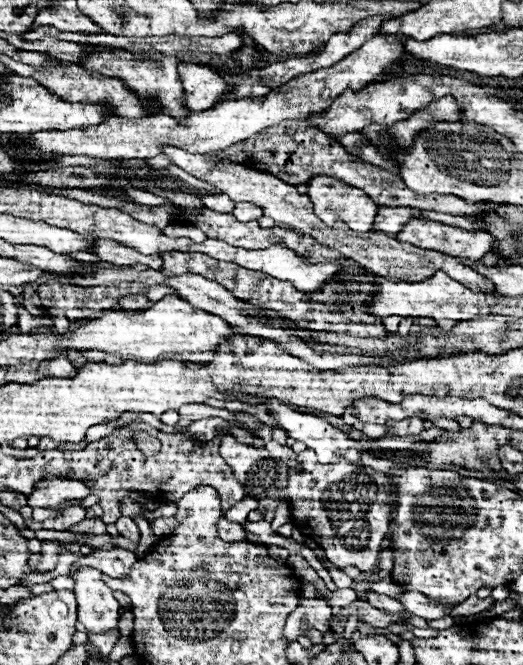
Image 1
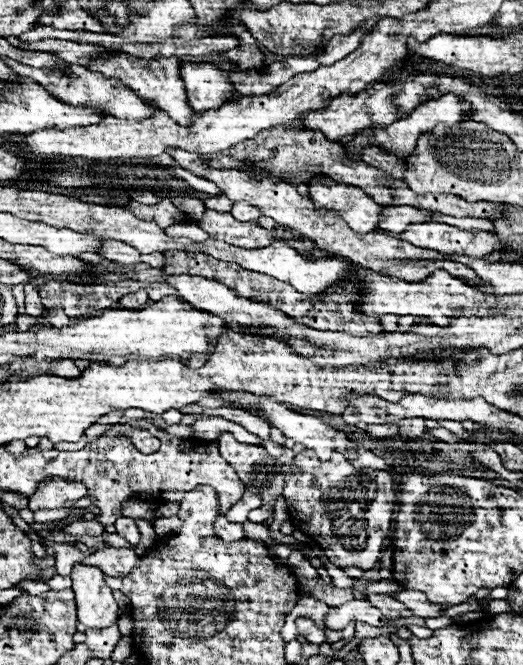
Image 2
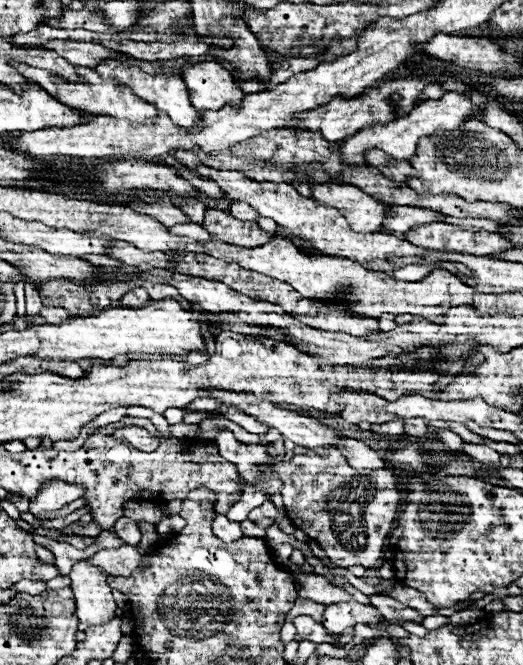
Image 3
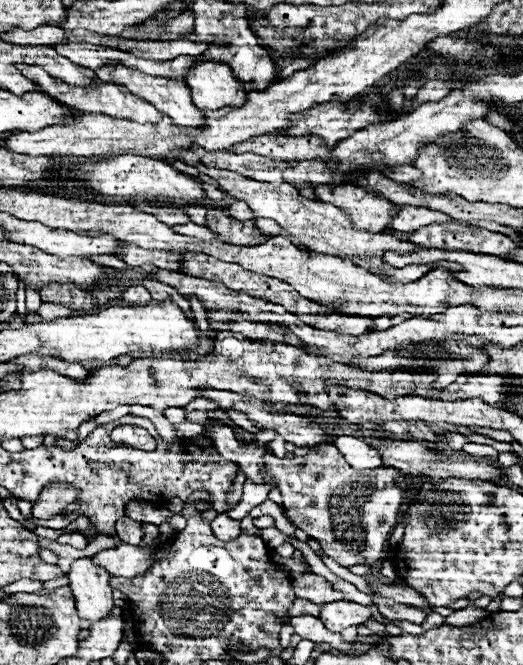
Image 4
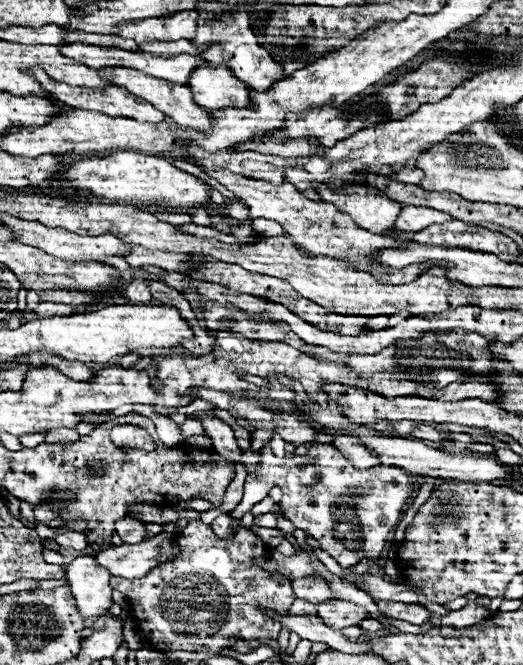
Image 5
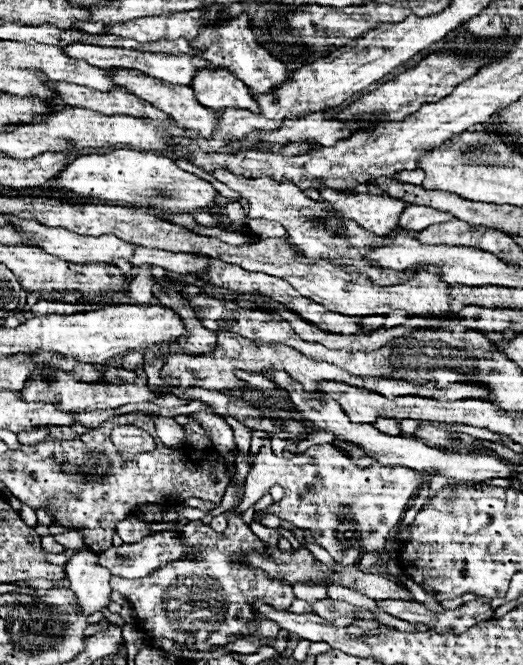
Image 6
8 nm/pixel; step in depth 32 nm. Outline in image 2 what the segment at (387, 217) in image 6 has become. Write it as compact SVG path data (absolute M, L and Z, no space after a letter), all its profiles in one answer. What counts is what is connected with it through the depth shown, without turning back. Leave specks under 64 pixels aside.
M312 178L308 182L310 198L316 208L336 210L340 218L348 222L354 232L374 232L380 216L380 204L376 204L370 196L360 192L360 188L352 188L346 184L336 184L328 178Z

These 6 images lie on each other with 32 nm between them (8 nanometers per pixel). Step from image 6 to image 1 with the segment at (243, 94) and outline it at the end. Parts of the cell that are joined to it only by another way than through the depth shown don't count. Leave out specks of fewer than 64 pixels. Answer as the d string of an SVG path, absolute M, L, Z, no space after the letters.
M178 64L180 82L184 86L184 106L190 112L200 112L216 106L218 98L228 92L220 72L204 68L204 64Z

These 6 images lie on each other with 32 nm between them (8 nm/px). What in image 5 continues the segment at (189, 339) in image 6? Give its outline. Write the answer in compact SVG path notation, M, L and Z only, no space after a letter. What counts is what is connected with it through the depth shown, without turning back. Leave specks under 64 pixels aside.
M198 324L192 326L194 328L194 340L188 340L188 344L182 344L190 354L194 356L202 356L208 354L214 348L214 336L208 330L202 330Z

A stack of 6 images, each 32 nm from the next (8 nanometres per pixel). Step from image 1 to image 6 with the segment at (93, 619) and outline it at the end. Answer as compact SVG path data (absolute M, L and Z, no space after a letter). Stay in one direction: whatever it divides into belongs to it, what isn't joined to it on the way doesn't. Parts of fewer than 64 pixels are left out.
M76 552L72 560L64 566L64 570L84 616L92 616L108 608L112 592L108 580L112 574L108 572L108 568L98 564L94 552Z

